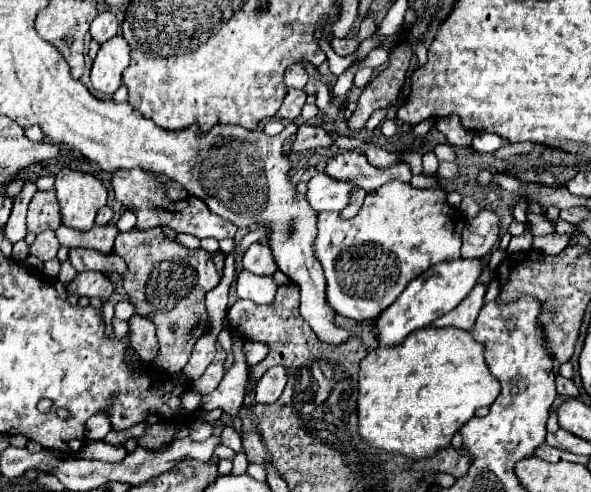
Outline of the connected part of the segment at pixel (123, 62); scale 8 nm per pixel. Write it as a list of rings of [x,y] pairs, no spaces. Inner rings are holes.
[[[122,36],[110,38],[110,42],[100,46],[100,52],[92,64],[92,86],[112,96],[122,84],[122,72],[130,64],[130,46]]]

